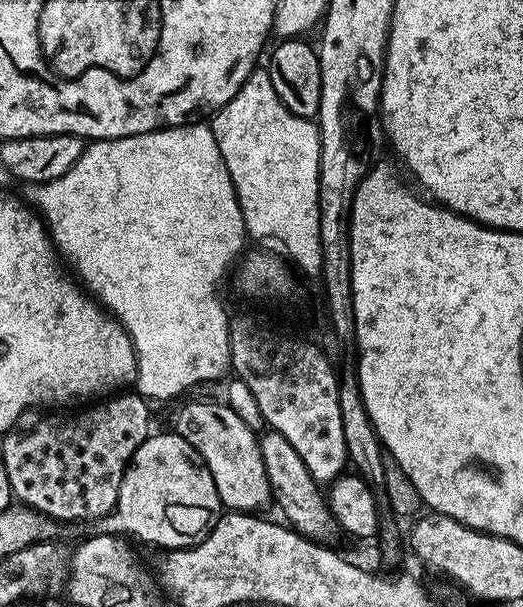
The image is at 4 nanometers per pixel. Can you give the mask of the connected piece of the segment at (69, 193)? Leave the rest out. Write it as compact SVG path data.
M210 124L172 125L166 129L155 129L152 133L132 137L114 137L108 141L92 140L84 148L81 159L77 159L77 163L73 163L73 167L69 167L65 175L40 185L28 184L26 189L25 200L43 218L60 258L66 264L67 261L71 264L70 272L77 275L79 284L96 298L115 320L121 322L123 330L131 337L139 368L137 389L142 396L152 402L167 401L170 397L201 384L202 381L215 381L218 377L228 376L226 373L231 369L231 331L227 309L219 298L219 288L222 287L227 272L230 269L232 272L244 256L243 244L248 244L249 238L231 176L221 159L221 151L217 147L217 139Z

